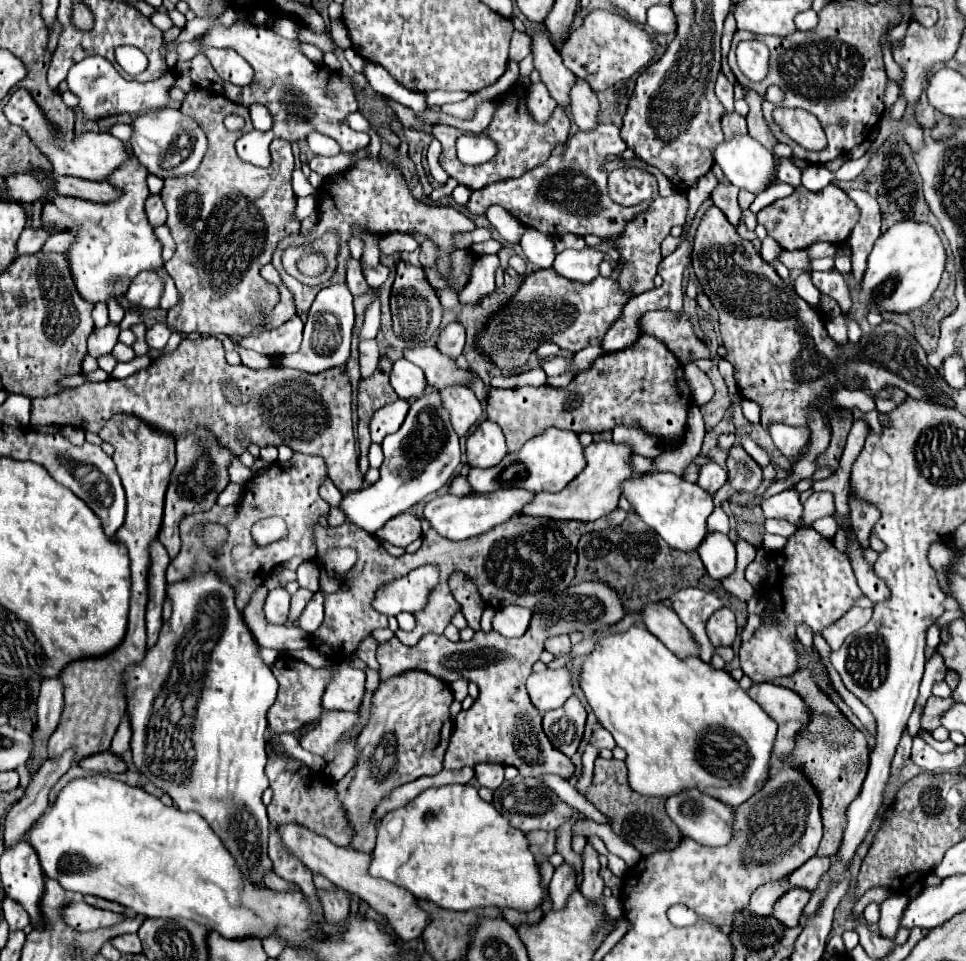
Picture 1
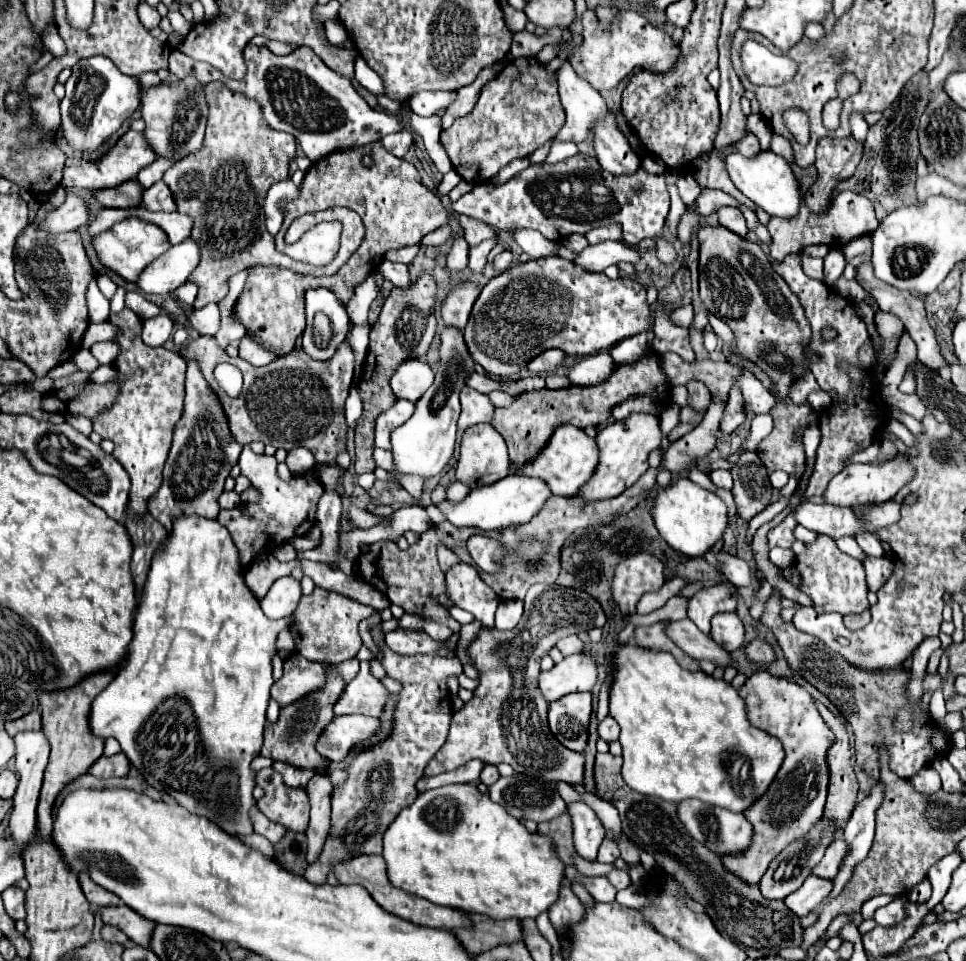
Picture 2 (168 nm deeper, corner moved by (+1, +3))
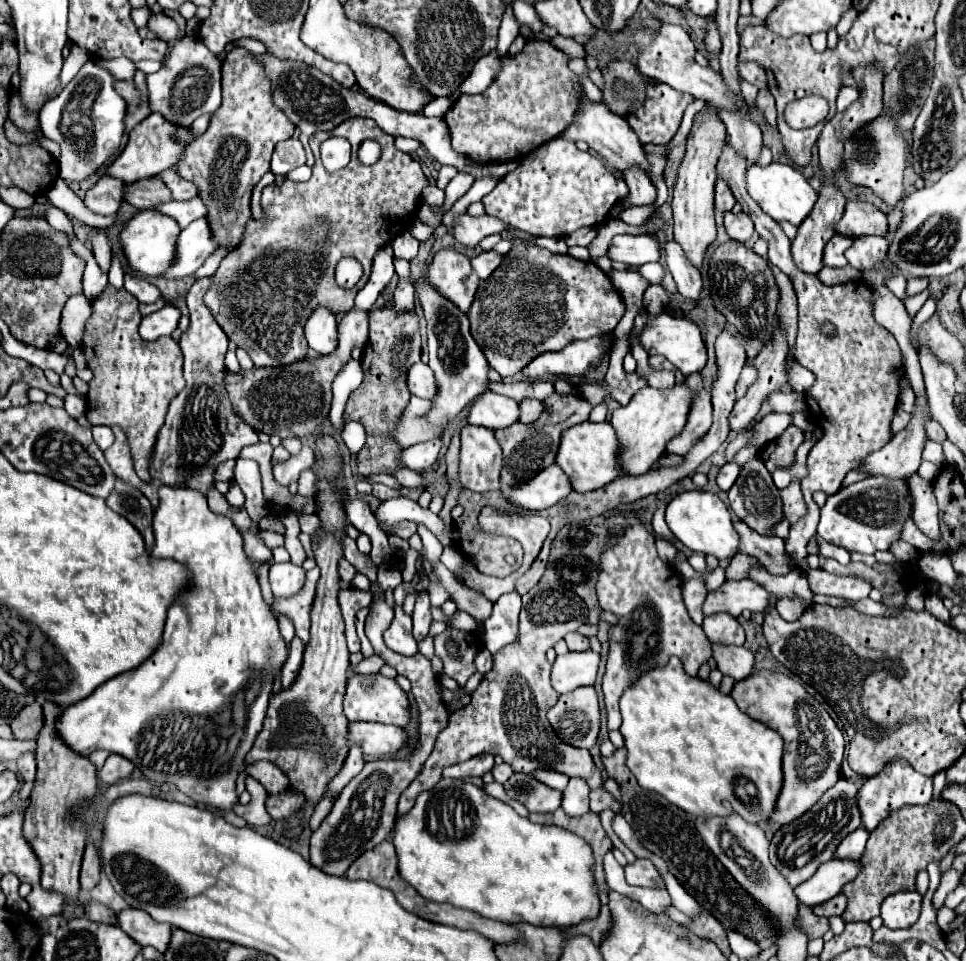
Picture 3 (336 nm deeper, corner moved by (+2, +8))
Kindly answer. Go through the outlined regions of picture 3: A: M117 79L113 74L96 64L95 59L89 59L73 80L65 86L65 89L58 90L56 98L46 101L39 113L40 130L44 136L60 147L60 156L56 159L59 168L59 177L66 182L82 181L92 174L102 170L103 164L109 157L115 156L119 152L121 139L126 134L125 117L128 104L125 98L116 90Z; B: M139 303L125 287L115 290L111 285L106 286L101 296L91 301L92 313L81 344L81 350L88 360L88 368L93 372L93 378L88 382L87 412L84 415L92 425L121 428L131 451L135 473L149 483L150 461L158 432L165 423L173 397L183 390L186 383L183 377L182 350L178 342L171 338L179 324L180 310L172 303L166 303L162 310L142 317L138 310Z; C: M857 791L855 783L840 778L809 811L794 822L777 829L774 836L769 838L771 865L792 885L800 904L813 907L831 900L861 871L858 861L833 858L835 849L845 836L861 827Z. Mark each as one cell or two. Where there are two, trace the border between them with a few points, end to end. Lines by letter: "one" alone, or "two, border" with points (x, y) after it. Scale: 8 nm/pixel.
A: one
B: two, border (142, 317), (139, 320), (137, 331), (145, 340), (170, 335)
C: two, border (832, 858), (825, 861), (794, 889)

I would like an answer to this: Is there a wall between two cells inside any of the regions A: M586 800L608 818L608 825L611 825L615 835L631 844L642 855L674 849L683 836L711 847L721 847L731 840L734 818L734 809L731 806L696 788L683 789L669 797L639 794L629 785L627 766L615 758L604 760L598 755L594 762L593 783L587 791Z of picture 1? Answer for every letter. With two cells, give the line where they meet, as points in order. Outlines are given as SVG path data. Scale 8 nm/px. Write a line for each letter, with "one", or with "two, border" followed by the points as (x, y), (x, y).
A: two, border (666, 797), (666, 813), (682, 836)

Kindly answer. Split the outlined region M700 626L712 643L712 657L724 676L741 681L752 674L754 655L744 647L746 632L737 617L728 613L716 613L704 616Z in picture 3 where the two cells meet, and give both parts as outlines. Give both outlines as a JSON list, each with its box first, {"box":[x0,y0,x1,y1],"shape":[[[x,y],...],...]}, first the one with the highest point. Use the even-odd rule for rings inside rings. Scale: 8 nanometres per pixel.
[{"box":[700,613,746,646],"shape":[[[716,613],[712,614],[712,616],[704,616],[700,626],[710,643],[744,646],[746,632],[744,632],[744,626],[737,621],[737,617],[735,616],[728,613]]]},{"box":[711,643,754,681],"shape":[[[712,643],[711,649],[718,670],[724,676],[741,681],[754,671],[754,655],[747,647]]]}]

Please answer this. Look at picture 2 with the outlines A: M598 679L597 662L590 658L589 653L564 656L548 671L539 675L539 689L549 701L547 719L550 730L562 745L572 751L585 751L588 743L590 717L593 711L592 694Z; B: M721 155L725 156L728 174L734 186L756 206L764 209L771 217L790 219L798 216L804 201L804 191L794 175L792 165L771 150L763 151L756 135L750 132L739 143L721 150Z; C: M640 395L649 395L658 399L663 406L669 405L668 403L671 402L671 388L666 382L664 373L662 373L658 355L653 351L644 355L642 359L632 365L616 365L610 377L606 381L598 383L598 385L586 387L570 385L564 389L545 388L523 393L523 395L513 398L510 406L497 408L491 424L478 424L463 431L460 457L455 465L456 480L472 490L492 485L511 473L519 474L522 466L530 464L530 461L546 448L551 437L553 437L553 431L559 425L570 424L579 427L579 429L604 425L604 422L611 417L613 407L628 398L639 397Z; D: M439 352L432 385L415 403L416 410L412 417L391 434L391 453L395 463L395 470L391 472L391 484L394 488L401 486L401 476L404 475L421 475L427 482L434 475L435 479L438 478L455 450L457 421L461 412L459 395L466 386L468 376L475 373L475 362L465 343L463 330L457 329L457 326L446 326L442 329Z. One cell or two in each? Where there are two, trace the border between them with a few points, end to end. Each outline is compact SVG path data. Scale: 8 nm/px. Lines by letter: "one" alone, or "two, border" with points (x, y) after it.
A: two, border (590, 692), (569, 692), (549, 702)
B: two, border (762, 151), (751, 158), (737, 151), (729, 152), (725, 156)
C: two, border (491, 423), (491, 426), (502, 437), (506, 445), (512, 472)
D: one

